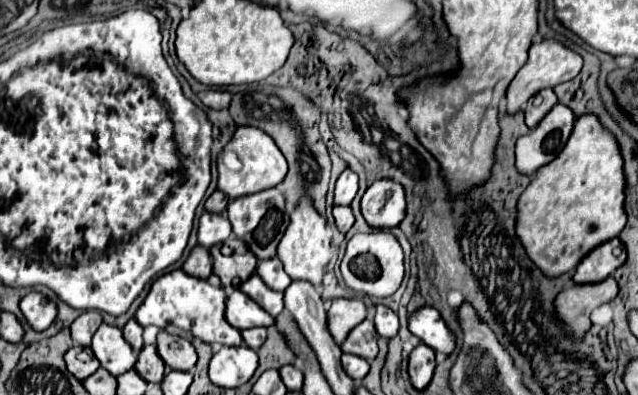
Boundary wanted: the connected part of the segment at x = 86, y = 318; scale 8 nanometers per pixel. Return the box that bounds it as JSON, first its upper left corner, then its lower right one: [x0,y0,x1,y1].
[71,310,103,346]

